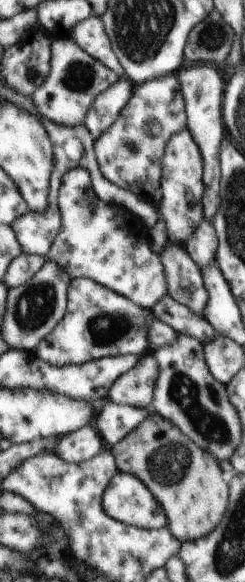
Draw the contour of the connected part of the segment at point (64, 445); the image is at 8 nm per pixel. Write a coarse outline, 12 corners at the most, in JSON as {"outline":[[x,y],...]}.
{"outline":[[87,425],[62,435],[54,453],[68,463],[94,457],[105,442]]}

